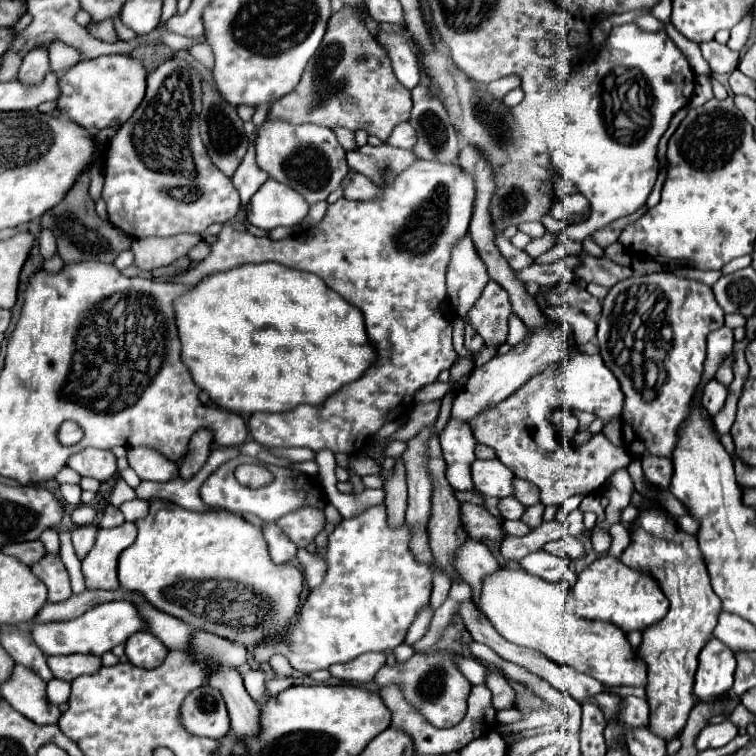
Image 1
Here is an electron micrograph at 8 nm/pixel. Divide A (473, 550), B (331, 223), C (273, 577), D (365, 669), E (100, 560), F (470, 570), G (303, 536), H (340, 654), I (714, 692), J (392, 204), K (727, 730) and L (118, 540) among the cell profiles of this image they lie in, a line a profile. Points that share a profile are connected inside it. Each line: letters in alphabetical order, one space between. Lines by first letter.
A F
B J
C
D
E L
G
H
I
K

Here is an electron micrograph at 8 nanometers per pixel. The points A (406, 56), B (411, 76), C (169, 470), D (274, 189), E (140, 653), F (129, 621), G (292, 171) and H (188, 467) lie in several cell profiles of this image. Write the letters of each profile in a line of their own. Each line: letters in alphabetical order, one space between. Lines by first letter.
A B
C
D
E
F
G
H

